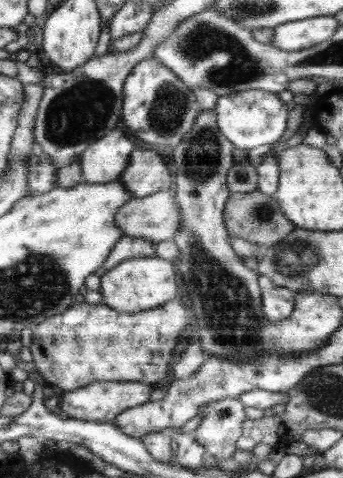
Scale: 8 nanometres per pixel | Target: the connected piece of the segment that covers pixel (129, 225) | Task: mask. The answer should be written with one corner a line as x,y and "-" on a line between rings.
170,191
133,197
115,214
115,224
123,235
153,242
174,238
179,223
178,205

